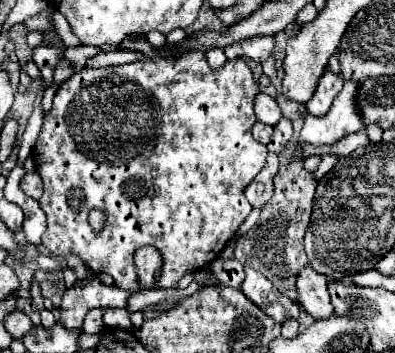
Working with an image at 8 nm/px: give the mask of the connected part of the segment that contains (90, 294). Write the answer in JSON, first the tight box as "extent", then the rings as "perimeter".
{"extent":[59,276,131,330],"perimeter":[[[91,276],[85,284],[77,282],[73,288],[65,290],[59,306],[61,308],[59,322],[67,330],[79,330],[89,310],[107,306],[121,308],[127,304],[129,296],[131,296],[129,292],[115,286],[105,286],[97,280],[97,276]]]}

